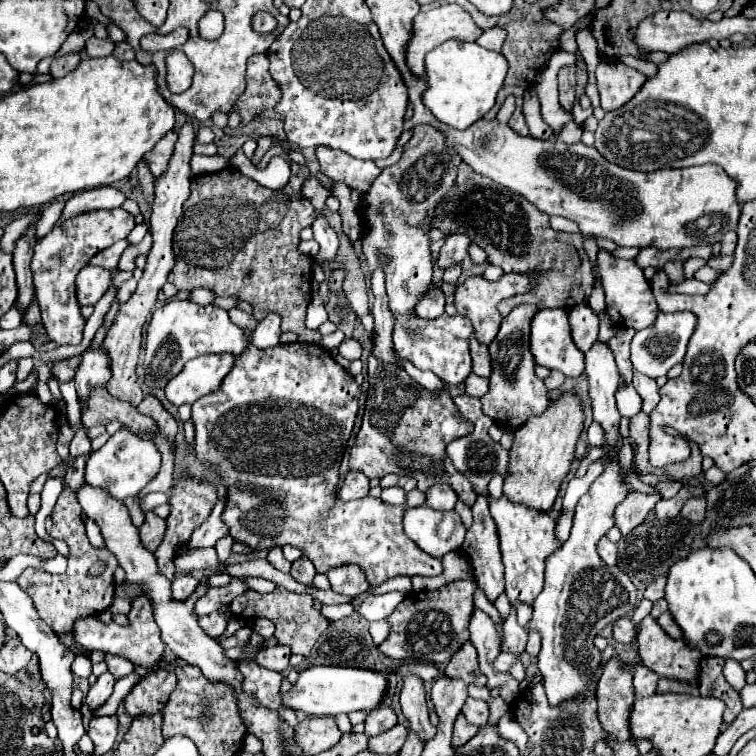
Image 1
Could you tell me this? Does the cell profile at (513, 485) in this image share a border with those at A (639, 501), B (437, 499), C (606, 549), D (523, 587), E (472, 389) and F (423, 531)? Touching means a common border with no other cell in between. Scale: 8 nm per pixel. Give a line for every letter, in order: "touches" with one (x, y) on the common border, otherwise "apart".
A: apart
B: apart
C: apart
D: touches (524, 504)
E: apart
F: apart

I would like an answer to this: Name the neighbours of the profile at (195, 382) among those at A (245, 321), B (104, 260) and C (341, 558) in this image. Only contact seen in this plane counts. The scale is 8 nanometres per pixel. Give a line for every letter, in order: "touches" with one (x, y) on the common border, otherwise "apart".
A: apart
B: apart
C: touches (220, 384)

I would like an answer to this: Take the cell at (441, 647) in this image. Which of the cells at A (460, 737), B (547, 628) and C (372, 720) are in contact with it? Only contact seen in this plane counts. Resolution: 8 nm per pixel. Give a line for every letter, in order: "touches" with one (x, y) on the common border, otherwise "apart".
A: apart
B: apart
C: apart

